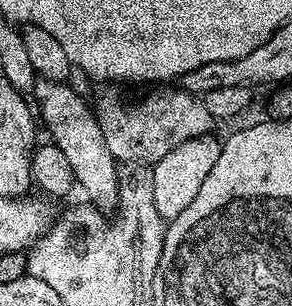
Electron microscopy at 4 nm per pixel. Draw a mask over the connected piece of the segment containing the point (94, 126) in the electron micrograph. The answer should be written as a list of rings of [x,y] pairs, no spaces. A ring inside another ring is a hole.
[[[35,80],[32,97],[38,100],[36,113],[46,124],[50,132],[49,140],[64,151],[68,164],[72,166],[74,180],[79,190],[87,193],[95,208],[112,211],[117,208],[120,192],[120,180],[112,151],[108,151],[108,143],[104,143],[102,128],[95,110],[86,106],[86,101],[73,89],[73,84],[61,81]],[[42,116],[42,117],[41,117]],[[110,209],[110,210],[109,210]]]

